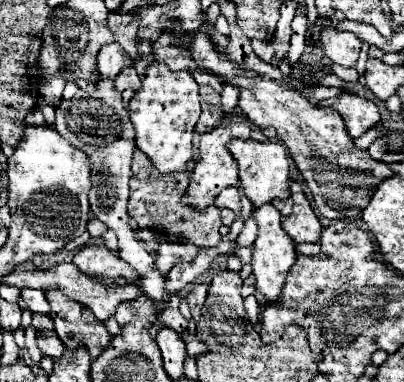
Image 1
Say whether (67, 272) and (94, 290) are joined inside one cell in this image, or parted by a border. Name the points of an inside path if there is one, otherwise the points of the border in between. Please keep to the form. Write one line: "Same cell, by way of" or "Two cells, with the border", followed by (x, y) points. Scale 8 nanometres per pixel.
Same cell, by way of (75, 286)

